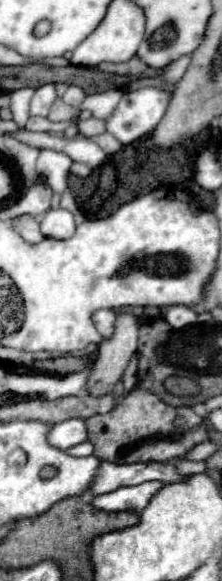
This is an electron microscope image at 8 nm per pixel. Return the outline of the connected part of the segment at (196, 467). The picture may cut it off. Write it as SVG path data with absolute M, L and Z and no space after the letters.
M174 459L170 463L176 463L180 473L204 473L206 471L206 461L184 461L184 459Z

